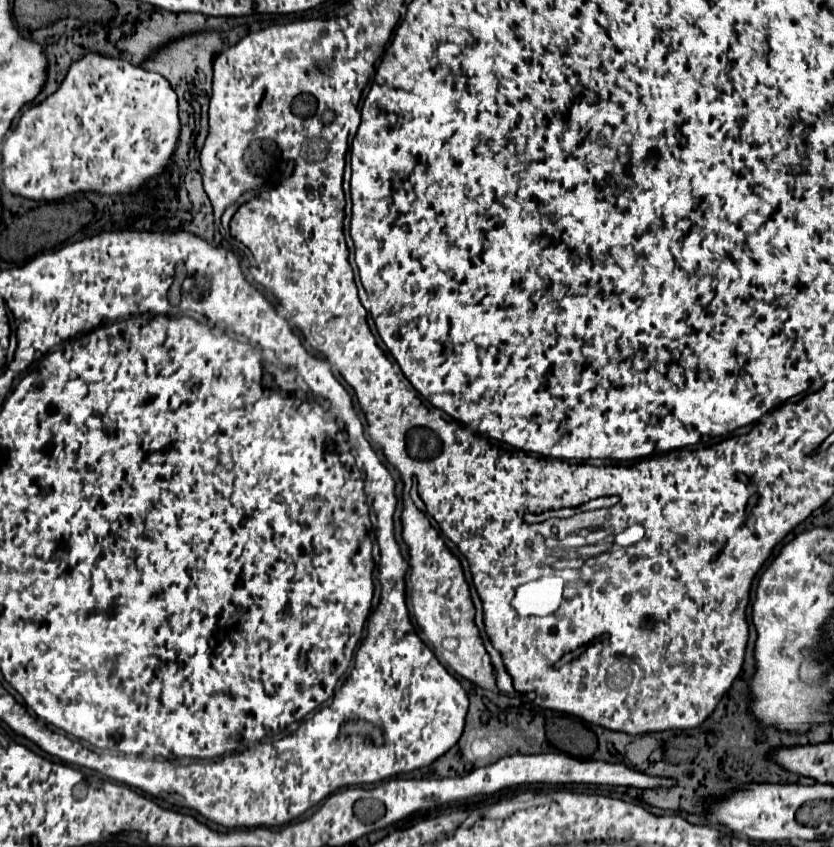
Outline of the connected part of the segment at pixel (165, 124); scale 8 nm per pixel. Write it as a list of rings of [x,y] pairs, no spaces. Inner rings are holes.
[[[87,54],[85,58],[81,58],[79,62],[75,62],[69,68],[69,74],[65,76],[65,80],[61,82],[59,90],[51,96],[47,96],[41,104],[33,104],[29,106],[19,122],[17,128],[5,138],[3,148],[1,148],[1,178],[3,178],[3,186],[7,192],[21,196],[21,198],[29,198],[29,200],[37,200],[37,202],[55,202],[61,200],[65,196],[77,194],[77,192],[97,192],[97,194],[107,195],[126,195],[131,188],[139,188],[143,190],[147,186],[149,180],[153,180],[155,176],[167,172],[171,166],[175,166],[175,150],[179,146],[179,134],[181,134],[181,120],[179,120],[179,102],[177,102],[177,94],[171,88],[171,84],[157,72],[147,72],[139,66],[131,66],[125,60],[117,60],[117,58],[105,58],[99,54]]]

